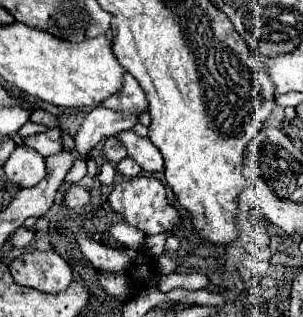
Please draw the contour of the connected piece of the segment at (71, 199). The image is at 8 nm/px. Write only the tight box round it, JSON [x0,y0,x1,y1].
[65,184,91,210]

